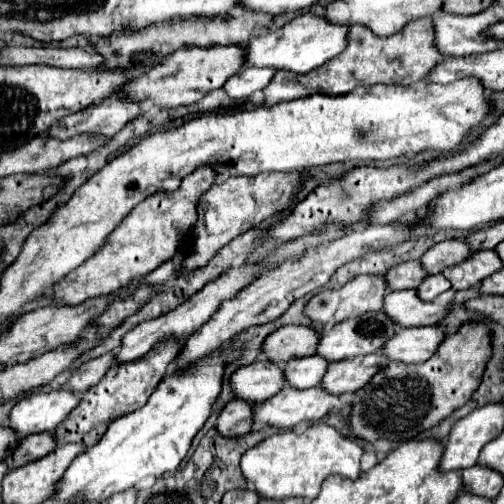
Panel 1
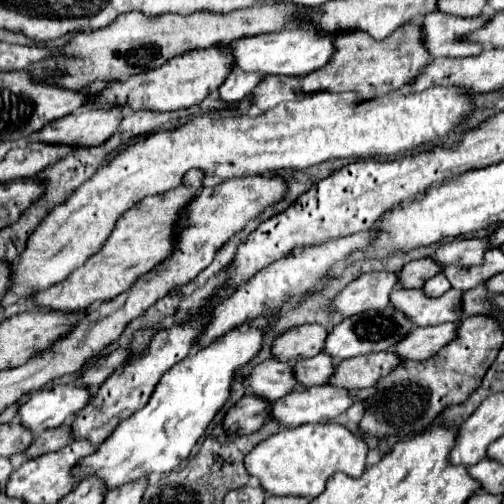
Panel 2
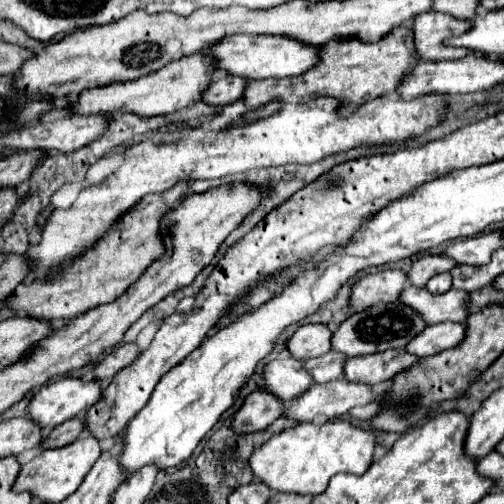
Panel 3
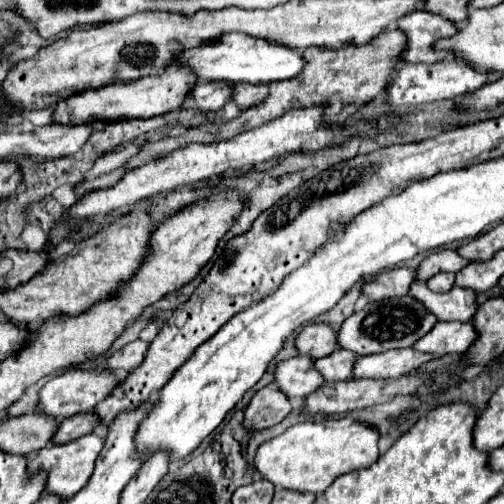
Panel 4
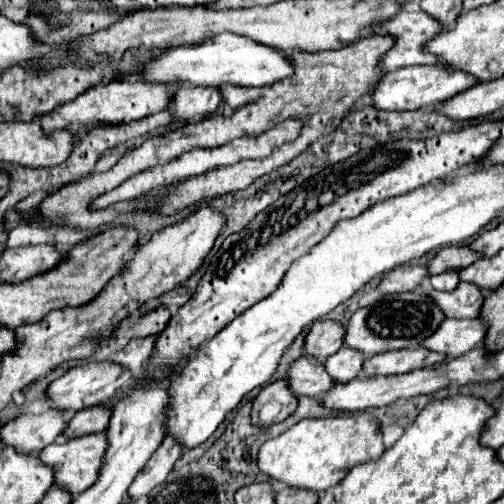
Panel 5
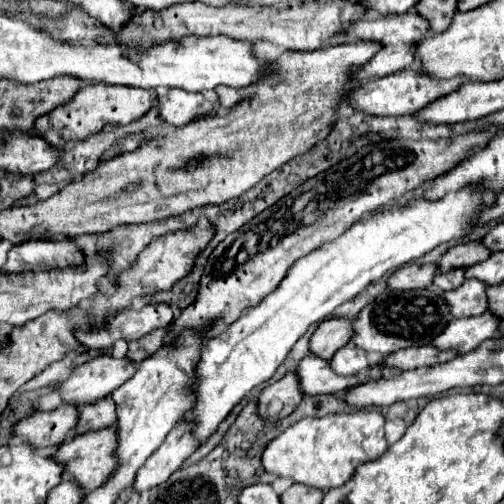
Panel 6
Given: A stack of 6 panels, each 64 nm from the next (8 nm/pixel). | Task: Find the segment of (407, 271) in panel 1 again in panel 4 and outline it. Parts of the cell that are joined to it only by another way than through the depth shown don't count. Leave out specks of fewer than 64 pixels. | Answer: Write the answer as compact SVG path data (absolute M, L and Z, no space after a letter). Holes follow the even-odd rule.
M446 248L446 250L440 250L440 252L432 252L418 266L418 280L426 282L428 278L432 278L438 272L458 272L466 264L470 264L470 260L464 260L464 256L460 256L452 248Z

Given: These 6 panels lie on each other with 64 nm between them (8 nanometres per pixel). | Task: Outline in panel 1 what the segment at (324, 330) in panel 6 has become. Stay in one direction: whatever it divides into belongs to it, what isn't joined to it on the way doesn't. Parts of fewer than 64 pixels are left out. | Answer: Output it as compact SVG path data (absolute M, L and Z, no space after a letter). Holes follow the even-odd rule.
M282 326L264 342L264 352L274 364L286 364L294 358L316 354L320 332L308 326Z

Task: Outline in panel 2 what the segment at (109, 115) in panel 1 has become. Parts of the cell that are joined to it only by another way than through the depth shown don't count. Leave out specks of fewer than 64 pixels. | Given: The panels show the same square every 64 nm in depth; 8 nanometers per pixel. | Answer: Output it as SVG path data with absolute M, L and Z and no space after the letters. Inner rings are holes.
M120 108L112 110L80 110L70 116L62 116L52 124L46 124L40 132L34 132L28 142L44 142L58 146L100 146L112 136L122 120Z

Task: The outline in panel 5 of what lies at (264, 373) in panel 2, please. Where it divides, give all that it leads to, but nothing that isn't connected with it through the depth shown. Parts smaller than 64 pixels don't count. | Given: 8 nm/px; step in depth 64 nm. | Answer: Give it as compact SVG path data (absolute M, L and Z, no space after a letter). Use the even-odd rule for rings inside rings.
M306 354L298 358L288 370L290 390L296 396L324 396L328 388L332 388L334 380L328 376L324 364L314 356Z

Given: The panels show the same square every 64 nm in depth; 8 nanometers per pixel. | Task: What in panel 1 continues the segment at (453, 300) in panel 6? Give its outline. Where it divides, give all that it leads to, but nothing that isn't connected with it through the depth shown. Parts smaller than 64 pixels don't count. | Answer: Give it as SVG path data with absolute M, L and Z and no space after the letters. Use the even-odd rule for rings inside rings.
M450 288L438 298L426 302L416 296L416 290L388 292L384 298L384 312L404 328L432 326L432 324L438 324L446 316L454 294L456 290Z

